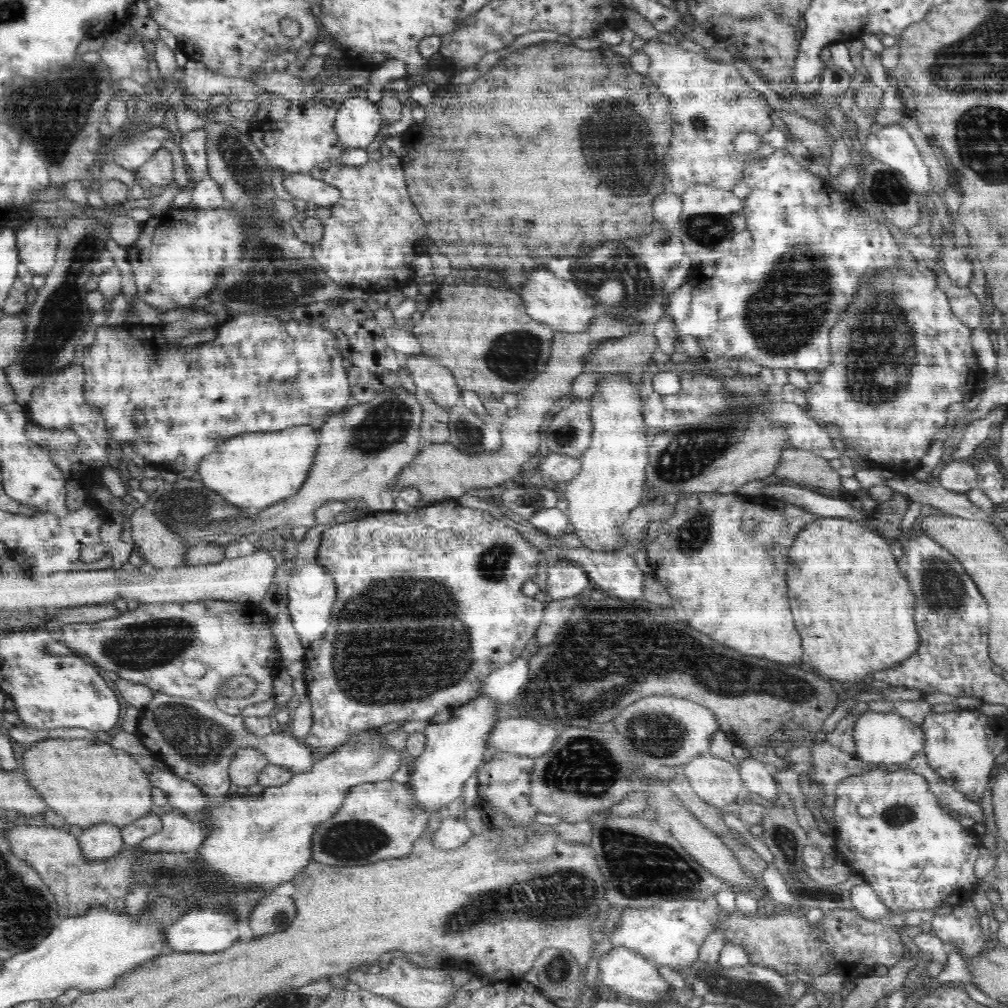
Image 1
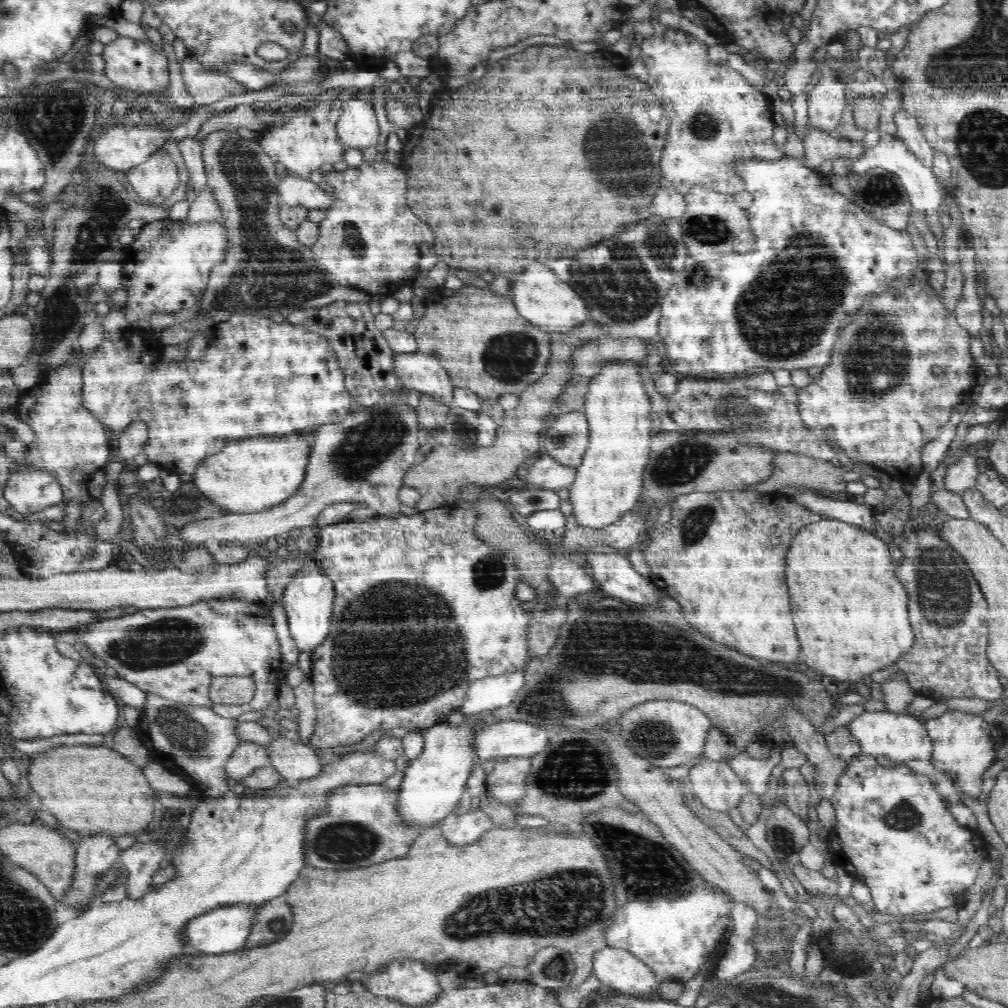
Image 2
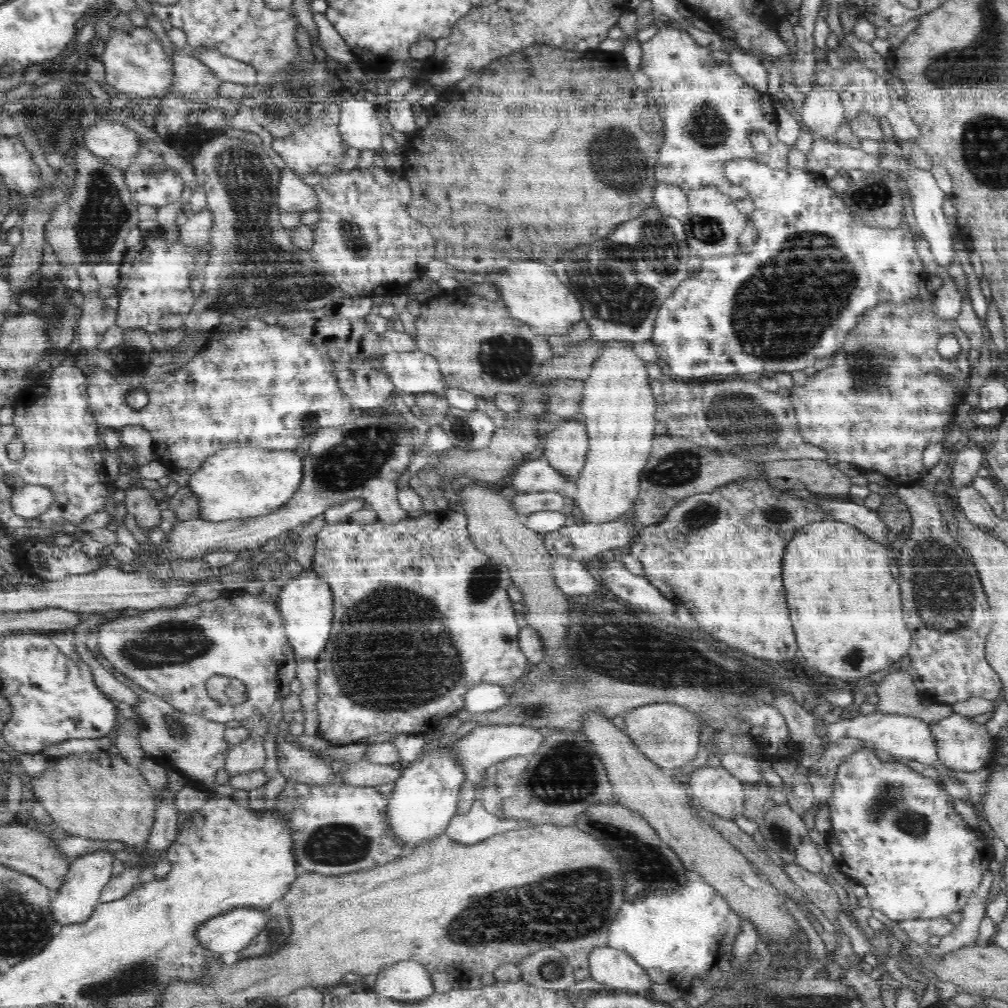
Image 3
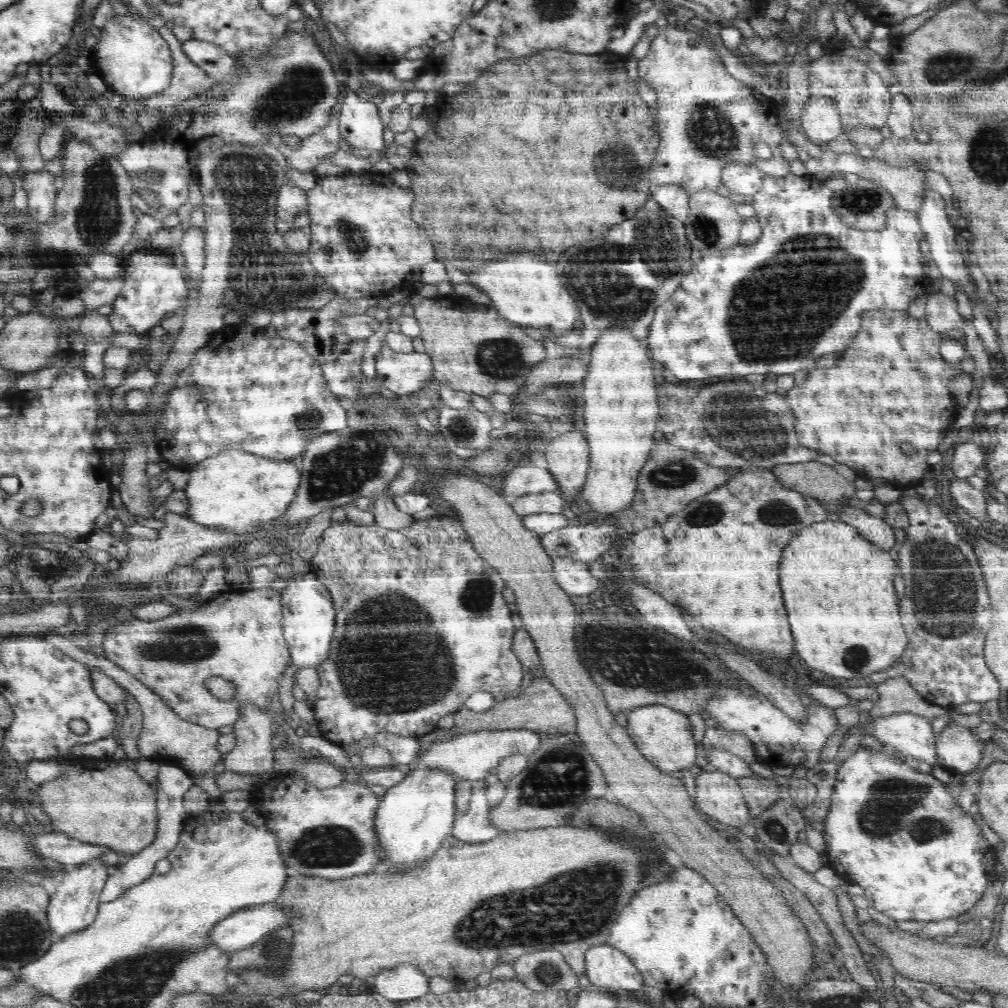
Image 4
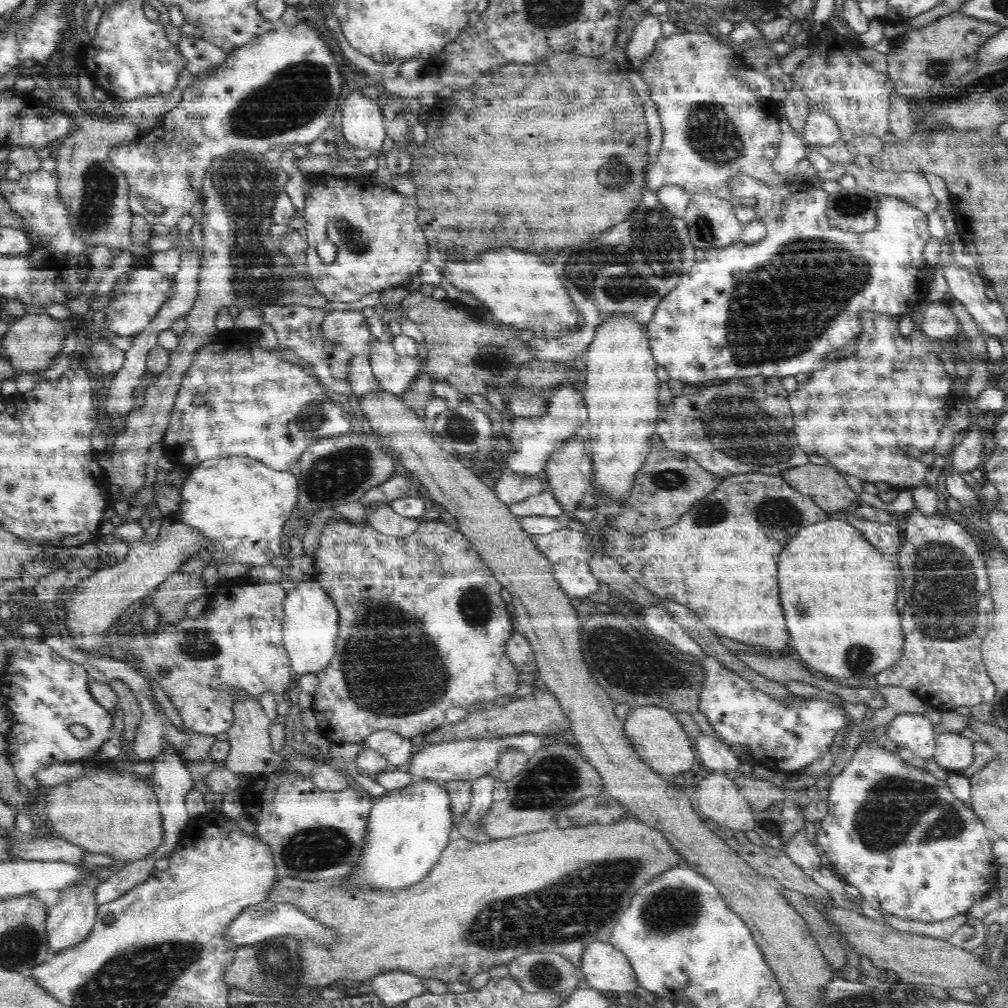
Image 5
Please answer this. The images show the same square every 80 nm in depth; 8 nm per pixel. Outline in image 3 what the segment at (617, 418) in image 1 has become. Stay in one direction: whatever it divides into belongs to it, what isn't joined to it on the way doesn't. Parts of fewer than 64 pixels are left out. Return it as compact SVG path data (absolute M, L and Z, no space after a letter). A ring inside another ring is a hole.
M605 341L590 376L584 380L580 414L586 425L589 450L575 482L574 507L586 523L612 522L632 509L640 492L641 472L650 458L657 424L656 401L646 371L647 362L640 358L637 347L630 347L631 343Z

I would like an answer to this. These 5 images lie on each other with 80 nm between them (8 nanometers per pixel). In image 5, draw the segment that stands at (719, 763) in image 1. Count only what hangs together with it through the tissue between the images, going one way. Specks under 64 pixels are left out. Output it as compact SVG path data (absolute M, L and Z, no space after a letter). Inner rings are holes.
M714 772L698 778L698 786L692 795L704 817L718 825L739 831L754 830L756 813L744 798L731 774Z

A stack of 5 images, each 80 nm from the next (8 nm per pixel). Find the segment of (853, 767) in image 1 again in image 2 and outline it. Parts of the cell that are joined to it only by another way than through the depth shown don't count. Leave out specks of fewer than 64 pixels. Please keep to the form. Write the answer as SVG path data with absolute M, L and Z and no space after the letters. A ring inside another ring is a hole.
M786 707L780 723L788 729L794 742L793 746L805 754L812 765L816 766L817 792L822 799L829 800L837 788L838 778L846 774L849 760L841 760L828 751L825 737L796 710Z

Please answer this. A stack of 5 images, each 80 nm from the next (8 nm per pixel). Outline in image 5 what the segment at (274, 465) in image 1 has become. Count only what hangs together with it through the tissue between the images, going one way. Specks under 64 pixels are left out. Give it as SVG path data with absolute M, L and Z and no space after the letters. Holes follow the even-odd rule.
M228 456L222 462L206 460L189 470L186 482L182 483L179 491L180 520L209 538L211 543L205 546L203 556L210 559L210 564L240 562L254 568L270 565L274 558L282 557L282 543L285 539L282 527L290 518L292 510L298 506L299 483L290 470L274 470L249 456Z

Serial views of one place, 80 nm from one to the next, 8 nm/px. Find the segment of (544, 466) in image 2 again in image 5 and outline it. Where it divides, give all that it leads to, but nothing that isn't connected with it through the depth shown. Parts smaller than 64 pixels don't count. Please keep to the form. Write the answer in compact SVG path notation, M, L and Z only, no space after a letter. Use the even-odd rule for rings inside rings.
M505 472L492 487L500 503L510 507L517 504L526 497L546 491L549 488L545 475L527 476L527 474L516 474Z

